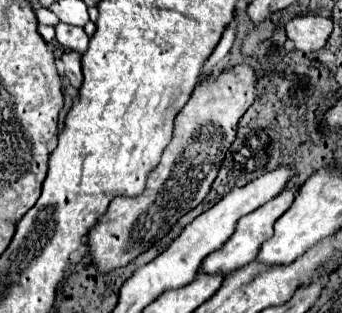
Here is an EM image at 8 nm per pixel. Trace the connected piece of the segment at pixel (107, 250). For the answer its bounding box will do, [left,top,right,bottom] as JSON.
[90,64,256,272]

